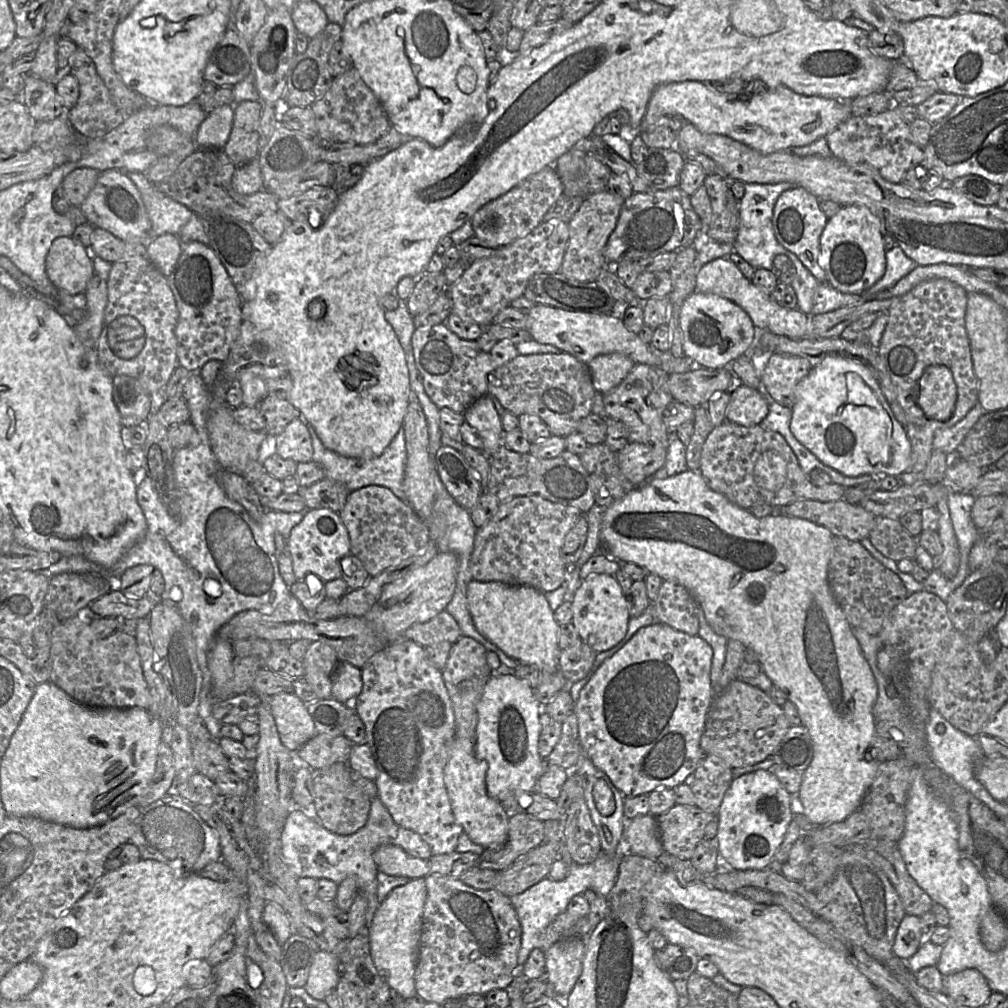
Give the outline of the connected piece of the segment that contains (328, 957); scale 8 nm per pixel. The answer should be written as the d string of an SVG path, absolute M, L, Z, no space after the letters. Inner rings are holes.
M318 950L305 985L306 991L317 1000L325 1000L341 978L339 957L334 953Z

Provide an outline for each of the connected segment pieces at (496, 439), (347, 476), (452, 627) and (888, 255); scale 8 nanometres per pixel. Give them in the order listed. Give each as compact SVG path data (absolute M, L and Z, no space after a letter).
M486 394L475 400L463 415L465 421L479 432L484 444L482 452L491 457L503 444L505 434L491 395Z
M300 414L299 418L307 427L312 439L312 461L322 467L325 473L324 478L344 484L350 492L369 485L383 486L390 489L395 496L406 502L406 495L403 490L403 479L405 474L407 452L403 426L401 426L396 436L380 456L373 457L371 459L350 458L327 449L322 444L321 440L316 434L314 427L308 422L308 420L302 414Z
M445 610L424 623L416 623L403 632L400 639L412 640L422 647L447 641L451 644L462 637L456 620Z
M897 245L885 252L885 259L886 269L883 277L868 290L859 294L864 296L866 301L876 300L875 296L878 293L895 286L901 278L908 275L917 266Z

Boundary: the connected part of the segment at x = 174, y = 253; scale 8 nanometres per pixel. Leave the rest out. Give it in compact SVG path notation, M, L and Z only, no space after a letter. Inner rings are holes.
M166 233L149 241L146 251L152 264L168 277L181 255L182 243L178 235Z

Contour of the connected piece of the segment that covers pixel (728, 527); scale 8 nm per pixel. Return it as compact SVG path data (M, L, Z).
M685 470L673 476L653 476L641 486L636 486L623 498L608 506L602 517L601 544L611 558L623 563L635 563L648 574L655 574L662 580L678 582L689 591L706 621L719 635L728 640L741 642L746 650L756 653L762 671L770 678L774 686L783 691L788 700L797 707L802 724L810 734L813 746L813 758L802 774L802 784L798 792L803 805L803 813L815 826L824 826L845 820L859 810L860 804L873 783L880 762L872 760L868 749L875 733L873 706L877 699L877 684L871 668L866 661L858 641L852 632L852 626L837 603L828 582L828 565L831 558L833 534L825 527L798 517L790 517L780 512L769 516L756 517L749 510L729 501L724 495L712 490L698 471Z

